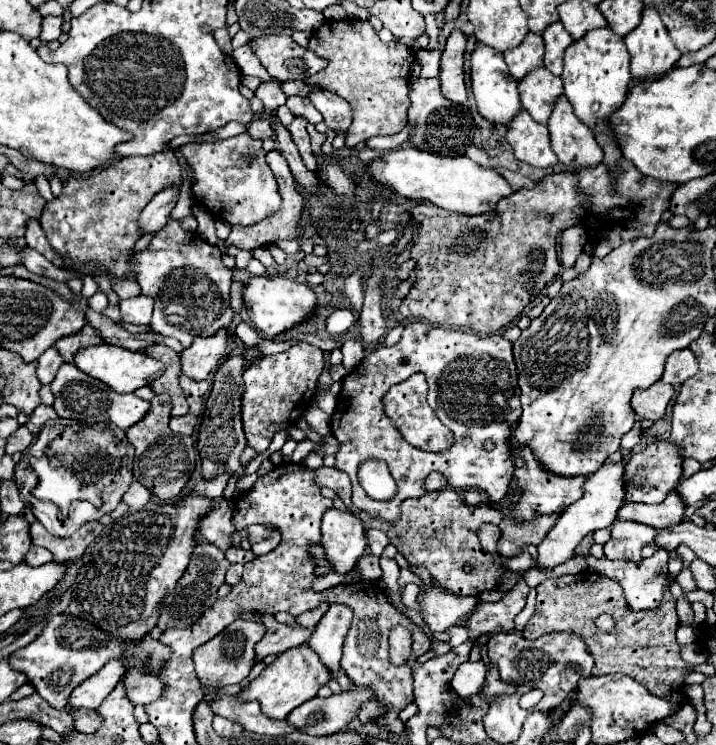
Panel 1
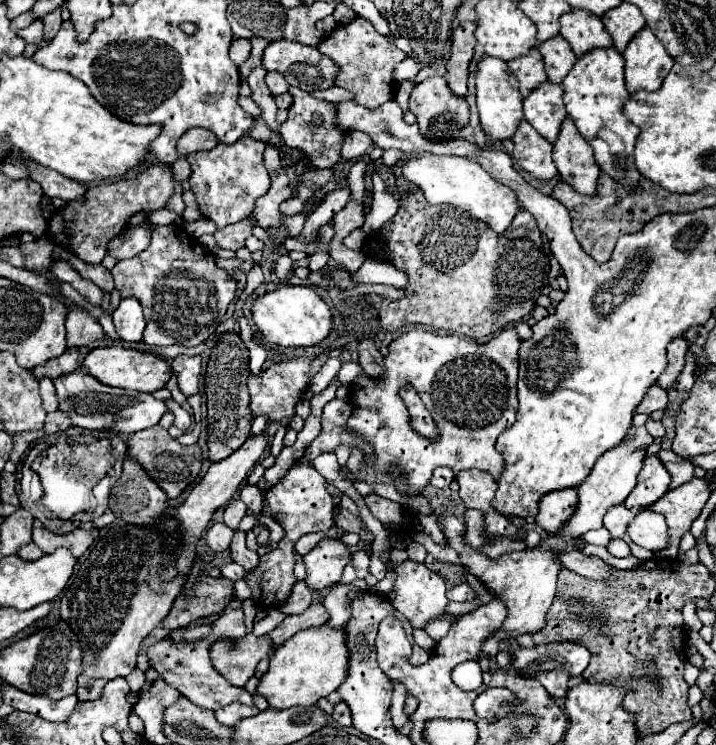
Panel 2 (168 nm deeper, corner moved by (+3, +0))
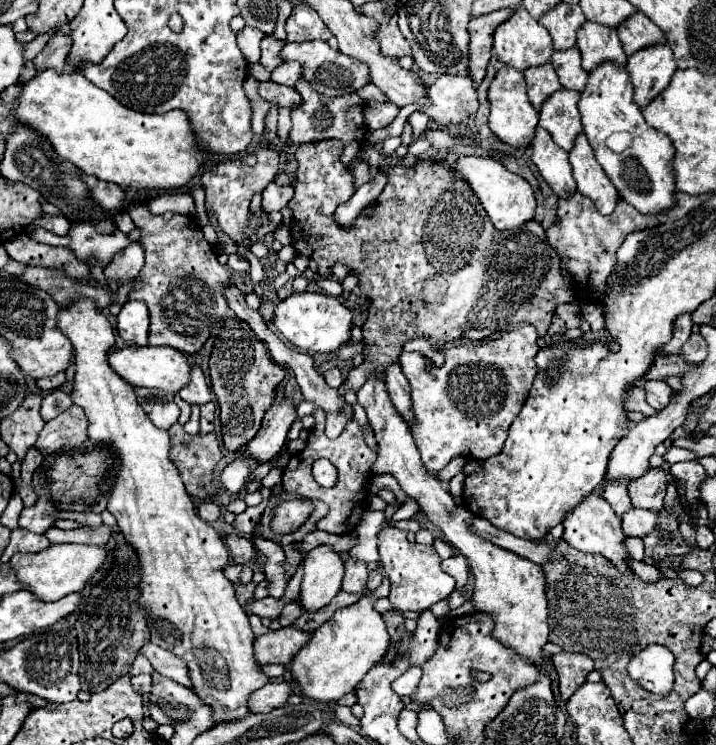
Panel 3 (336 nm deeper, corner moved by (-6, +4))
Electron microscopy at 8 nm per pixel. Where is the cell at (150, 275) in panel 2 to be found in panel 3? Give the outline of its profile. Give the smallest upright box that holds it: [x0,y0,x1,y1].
[126,204,232,354]

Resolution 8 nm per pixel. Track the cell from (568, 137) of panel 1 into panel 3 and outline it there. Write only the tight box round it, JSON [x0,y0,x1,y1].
[570,134,618,214]

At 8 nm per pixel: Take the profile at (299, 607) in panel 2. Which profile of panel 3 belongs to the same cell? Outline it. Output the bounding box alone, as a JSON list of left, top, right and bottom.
[280,602,302,628]

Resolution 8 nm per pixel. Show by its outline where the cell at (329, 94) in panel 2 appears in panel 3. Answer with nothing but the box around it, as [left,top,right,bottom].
[356,84,388,102]

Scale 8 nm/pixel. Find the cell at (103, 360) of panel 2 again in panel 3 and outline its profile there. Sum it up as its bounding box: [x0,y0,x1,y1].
[108,346,190,392]

